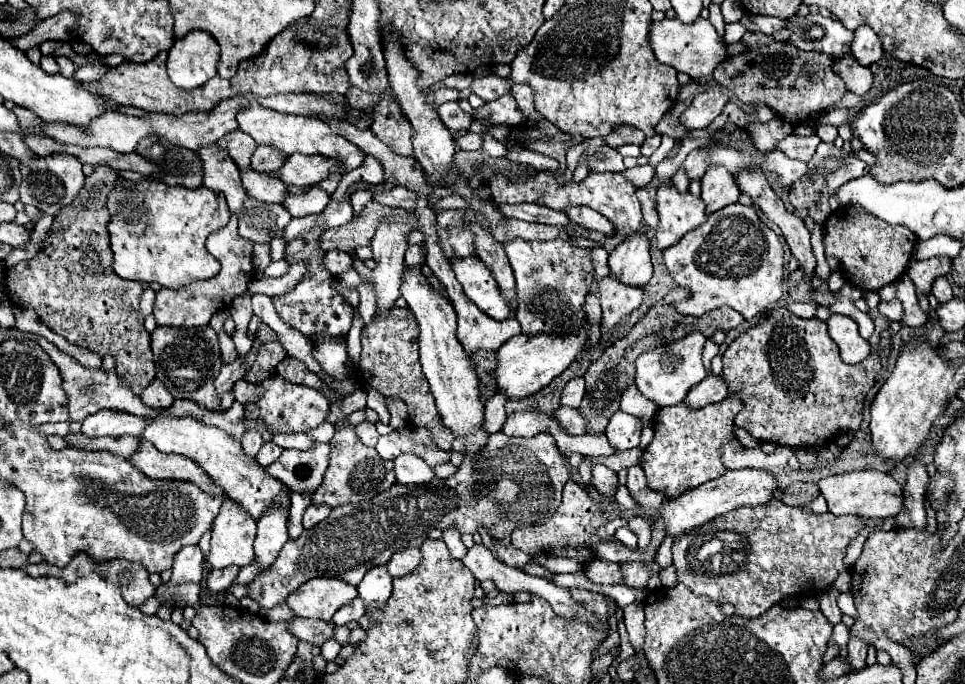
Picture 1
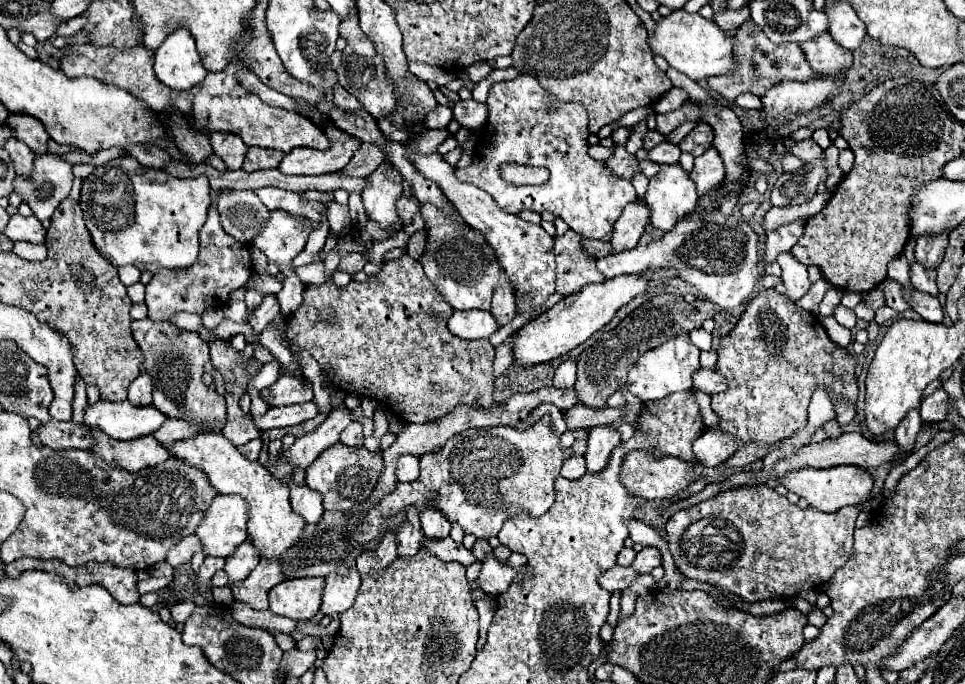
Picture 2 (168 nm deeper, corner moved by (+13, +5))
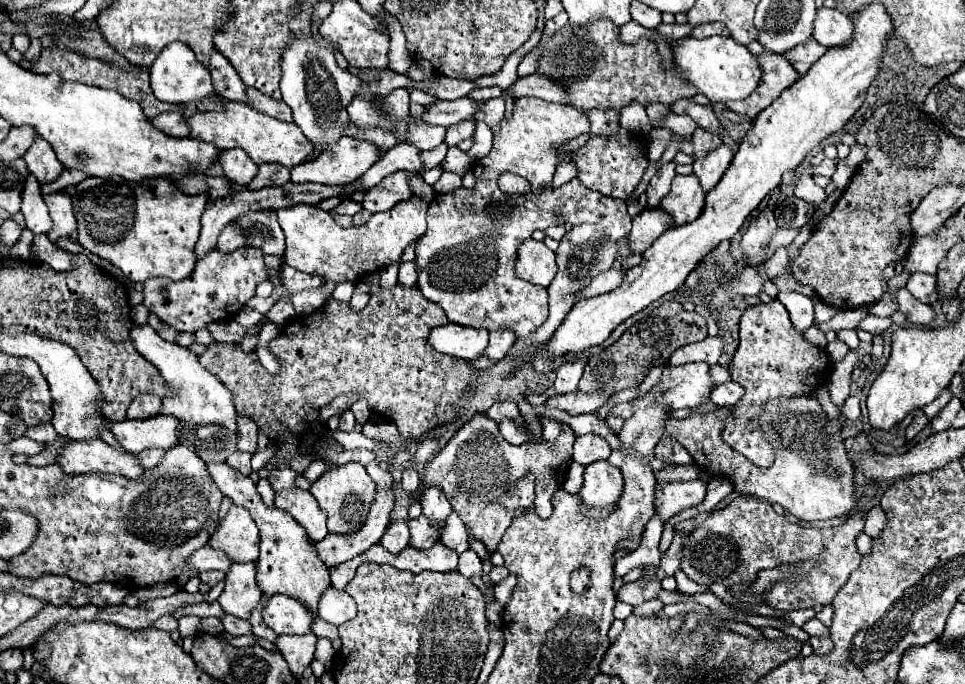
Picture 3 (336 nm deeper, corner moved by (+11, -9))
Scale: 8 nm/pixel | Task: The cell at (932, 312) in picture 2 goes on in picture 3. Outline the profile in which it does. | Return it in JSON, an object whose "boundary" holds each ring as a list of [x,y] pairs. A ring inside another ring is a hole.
{"boundary":[[[899,288],[897,290],[897,304],[899,304],[899,310],[915,326],[931,326],[933,320],[935,320],[935,312],[931,310],[931,306],[915,302],[915,298],[911,298],[911,292],[907,288]]]}

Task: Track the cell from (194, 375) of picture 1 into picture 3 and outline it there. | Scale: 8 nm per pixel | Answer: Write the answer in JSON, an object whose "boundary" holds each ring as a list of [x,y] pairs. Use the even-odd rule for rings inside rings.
{"boundary":[[[133,326],[129,336],[133,348],[145,360],[155,364],[159,374],[171,386],[171,396],[163,398],[161,414],[179,418],[179,444],[191,448],[203,462],[225,462],[227,456],[235,452],[237,442],[237,410],[233,394],[219,382],[219,378],[197,362],[197,356],[191,350],[165,342],[151,326]]]}

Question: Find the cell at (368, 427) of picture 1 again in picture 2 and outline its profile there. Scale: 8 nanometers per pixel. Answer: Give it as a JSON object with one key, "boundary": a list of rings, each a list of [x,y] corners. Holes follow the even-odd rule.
{"boundary":[[[353,420],[345,432],[341,432],[341,438],[339,438],[343,444],[347,446],[363,446],[363,430],[361,430],[361,422],[359,420]]]}

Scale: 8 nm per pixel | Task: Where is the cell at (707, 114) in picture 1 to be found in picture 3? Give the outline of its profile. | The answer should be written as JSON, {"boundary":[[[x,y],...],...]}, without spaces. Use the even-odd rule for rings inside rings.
{"boundary":[[[653,128],[653,132],[649,134],[649,138],[651,140],[649,140],[649,154],[647,154],[647,158],[649,158],[651,164],[655,164],[655,162],[661,160],[661,154],[663,154],[665,146],[673,138],[673,132],[667,130],[667,128]]]}

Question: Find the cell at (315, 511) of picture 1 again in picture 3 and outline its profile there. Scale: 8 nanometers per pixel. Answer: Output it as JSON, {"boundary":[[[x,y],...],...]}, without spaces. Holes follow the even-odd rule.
{"boundary":[[[297,486],[281,490],[275,496],[275,506],[293,516],[293,520],[307,530],[307,536],[313,542],[319,542],[327,536],[325,514],[319,510],[317,500],[311,496],[311,492],[301,490]]]}

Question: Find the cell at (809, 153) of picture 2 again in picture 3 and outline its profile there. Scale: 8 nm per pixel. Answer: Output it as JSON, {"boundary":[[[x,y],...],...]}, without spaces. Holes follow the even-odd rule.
{"boundary":[[[825,158],[819,166],[813,166],[813,174],[821,174],[821,176],[831,178],[833,172],[835,172],[835,164],[837,164],[837,160],[829,160],[829,158]]]}

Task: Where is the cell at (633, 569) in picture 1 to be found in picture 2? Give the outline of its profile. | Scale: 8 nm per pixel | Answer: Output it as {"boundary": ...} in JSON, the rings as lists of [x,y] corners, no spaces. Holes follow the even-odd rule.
{"boundary":[[[647,546],[647,548],[643,548],[643,550],[635,556],[631,568],[633,568],[637,574],[649,574],[649,572],[651,572],[655,566],[659,566],[659,564],[661,564],[661,554],[659,554],[659,550],[653,548],[653,546]]]}

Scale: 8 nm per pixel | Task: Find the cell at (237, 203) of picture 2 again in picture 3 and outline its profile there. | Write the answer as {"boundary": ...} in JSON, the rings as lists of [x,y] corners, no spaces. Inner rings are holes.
{"boundary":[[[229,224],[229,226],[221,232],[221,236],[219,236],[217,250],[219,250],[219,252],[223,252],[223,254],[229,254],[229,252],[237,250],[237,248],[239,248],[239,246],[243,246],[243,244],[247,244],[247,240],[245,240],[243,232],[239,230],[239,226]]]}

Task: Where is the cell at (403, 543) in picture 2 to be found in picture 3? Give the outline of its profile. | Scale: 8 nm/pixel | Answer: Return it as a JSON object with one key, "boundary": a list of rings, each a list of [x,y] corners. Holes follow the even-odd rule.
{"boundary":[[[419,516],[415,520],[409,520],[409,528],[411,528],[411,542],[409,544],[413,548],[419,548],[419,550],[427,550],[441,536],[439,526],[427,522],[427,518],[423,518],[423,516]]]}

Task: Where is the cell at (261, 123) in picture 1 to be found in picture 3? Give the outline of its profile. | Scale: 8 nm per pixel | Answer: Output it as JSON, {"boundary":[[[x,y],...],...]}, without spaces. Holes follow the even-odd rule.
{"boundary":[[[217,96],[217,98],[221,104],[221,110],[197,112],[195,116],[191,116],[187,120],[189,130],[191,130],[191,134],[189,134],[191,138],[215,142],[221,150],[243,148],[251,156],[251,160],[257,164],[277,162],[277,164],[283,164],[287,168],[301,164],[307,156],[311,156],[315,152],[311,142],[305,138],[305,134],[293,122],[287,124],[287,122],[275,120],[271,116],[255,112],[251,106],[247,106],[243,102],[231,102],[231,100],[225,100],[221,96]]]}

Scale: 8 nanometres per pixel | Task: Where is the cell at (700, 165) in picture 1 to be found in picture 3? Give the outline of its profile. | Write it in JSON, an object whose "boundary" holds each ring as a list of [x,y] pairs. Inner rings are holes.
{"boundary":[[[697,128],[691,136],[691,142],[695,144],[695,158],[701,158],[705,156],[707,152],[715,150],[723,140],[719,138],[719,134],[713,134],[709,130],[703,130],[703,128]]]}

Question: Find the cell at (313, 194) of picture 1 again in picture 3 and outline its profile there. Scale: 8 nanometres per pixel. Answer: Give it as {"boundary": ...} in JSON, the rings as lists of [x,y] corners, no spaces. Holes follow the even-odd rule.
{"boundary":[[[345,198],[345,200],[341,200],[341,204],[339,204],[335,210],[331,210],[331,214],[349,214],[349,216],[353,216],[353,214],[357,214],[361,208],[363,208],[363,206],[361,206],[359,202],[353,202],[351,198]]]}

